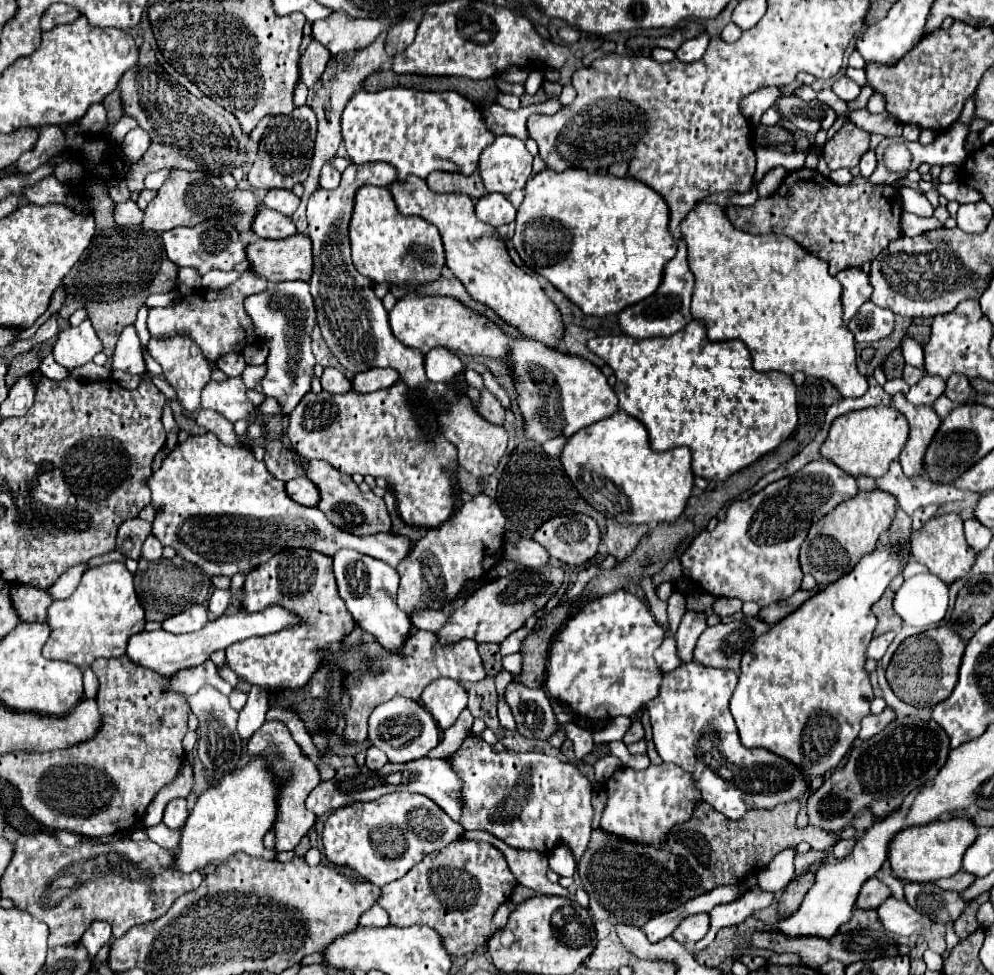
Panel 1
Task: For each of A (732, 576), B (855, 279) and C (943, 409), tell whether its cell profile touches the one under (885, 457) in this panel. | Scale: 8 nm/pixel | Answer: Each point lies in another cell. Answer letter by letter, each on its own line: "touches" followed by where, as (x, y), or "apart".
A: touches (839, 467)
B: apart
C: apart

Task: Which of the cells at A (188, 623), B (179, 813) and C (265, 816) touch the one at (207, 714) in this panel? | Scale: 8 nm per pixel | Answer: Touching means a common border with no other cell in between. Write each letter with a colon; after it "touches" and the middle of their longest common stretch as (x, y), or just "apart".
A: apart
B: apart
C: touches (228, 771)

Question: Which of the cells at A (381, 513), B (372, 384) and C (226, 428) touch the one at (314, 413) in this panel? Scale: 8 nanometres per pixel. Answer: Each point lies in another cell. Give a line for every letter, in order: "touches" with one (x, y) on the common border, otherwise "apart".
A: touches (331, 466)
B: touches (372, 391)
C: apart

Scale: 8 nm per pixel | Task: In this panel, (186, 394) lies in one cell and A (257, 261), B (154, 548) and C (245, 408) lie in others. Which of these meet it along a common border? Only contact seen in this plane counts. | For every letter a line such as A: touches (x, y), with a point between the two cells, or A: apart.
A: apart
B: apart
C: touches (201, 392)

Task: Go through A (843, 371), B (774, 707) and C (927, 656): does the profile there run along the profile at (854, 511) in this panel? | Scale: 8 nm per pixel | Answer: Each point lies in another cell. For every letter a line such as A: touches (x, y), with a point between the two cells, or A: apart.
A: apart
B: touches (852, 569)
C: apart

